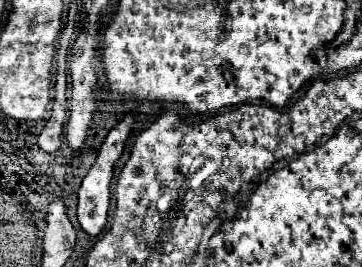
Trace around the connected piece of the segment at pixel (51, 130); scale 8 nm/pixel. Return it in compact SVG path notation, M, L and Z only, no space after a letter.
M48 119L48 125L44 127L44 131L38 137L40 147L46 153L56 153L64 141L64 119Z

